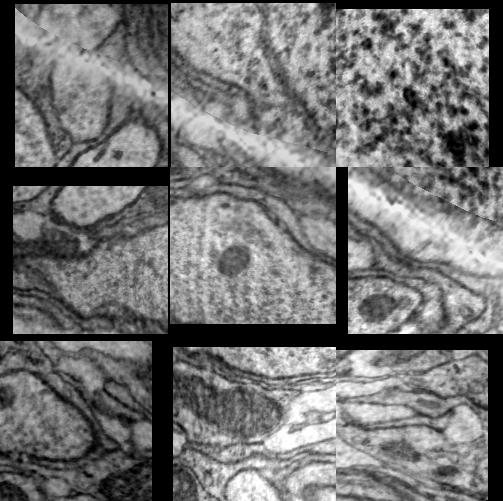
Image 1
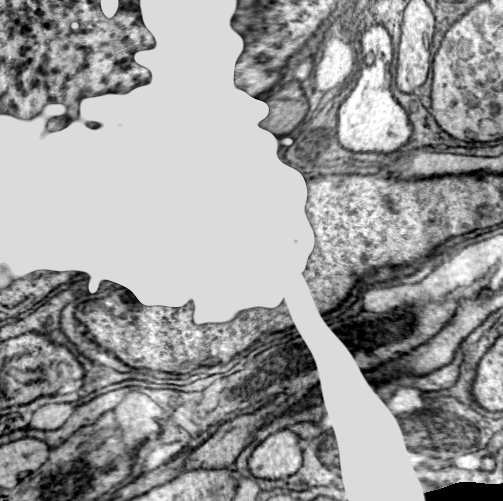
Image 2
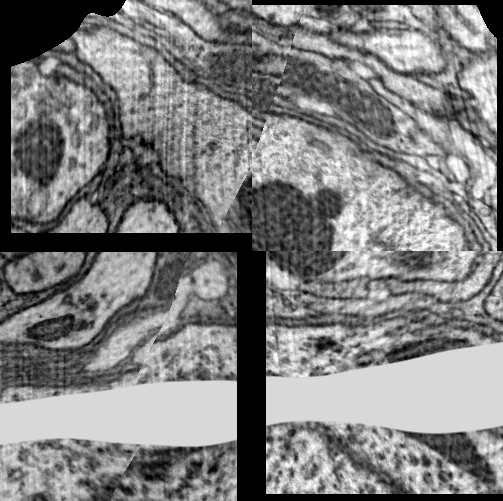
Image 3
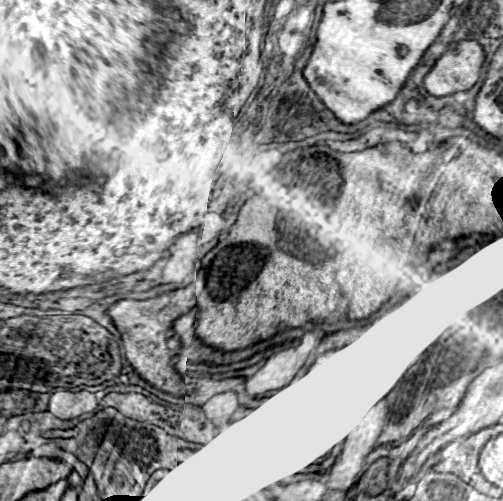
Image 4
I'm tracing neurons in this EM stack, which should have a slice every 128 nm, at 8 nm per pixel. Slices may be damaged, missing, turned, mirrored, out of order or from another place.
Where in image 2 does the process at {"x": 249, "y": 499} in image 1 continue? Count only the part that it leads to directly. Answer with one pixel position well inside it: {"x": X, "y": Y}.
{"x": 277, "y": 456}

